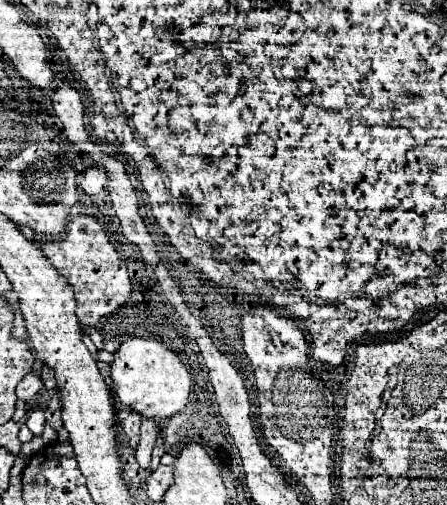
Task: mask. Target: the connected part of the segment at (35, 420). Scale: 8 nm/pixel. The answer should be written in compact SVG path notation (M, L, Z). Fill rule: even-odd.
M33 411L29 415L29 419L25 421L25 425L35 433L35 435L41 435L43 433L43 427L45 427L45 415L43 411Z

